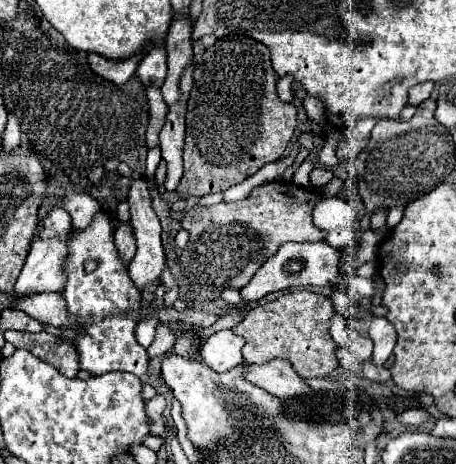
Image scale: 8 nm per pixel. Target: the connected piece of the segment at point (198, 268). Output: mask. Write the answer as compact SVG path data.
M270 182L256 186L248 198L238 202L190 208L182 218L182 228L190 234L190 242L182 252L182 270L192 290L206 300L216 300L226 286L244 288L284 242L324 240L322 232L312 224L312 210L320 198L318 190Z

